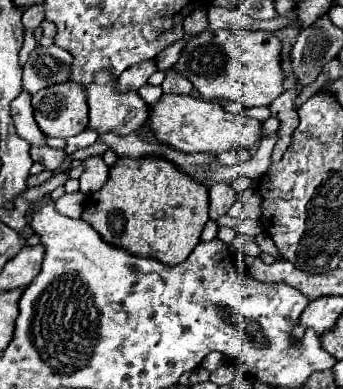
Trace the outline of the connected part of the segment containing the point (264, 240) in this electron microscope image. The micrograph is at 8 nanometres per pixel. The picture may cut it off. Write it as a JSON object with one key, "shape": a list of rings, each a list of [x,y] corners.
{"shape":[[[261,233],[256,237],[256,243],[262,253],[270,254],[278,261],[283,260],[280,254],[278,254],[278,249],[272,241],[273,240],[265,233]]]}

